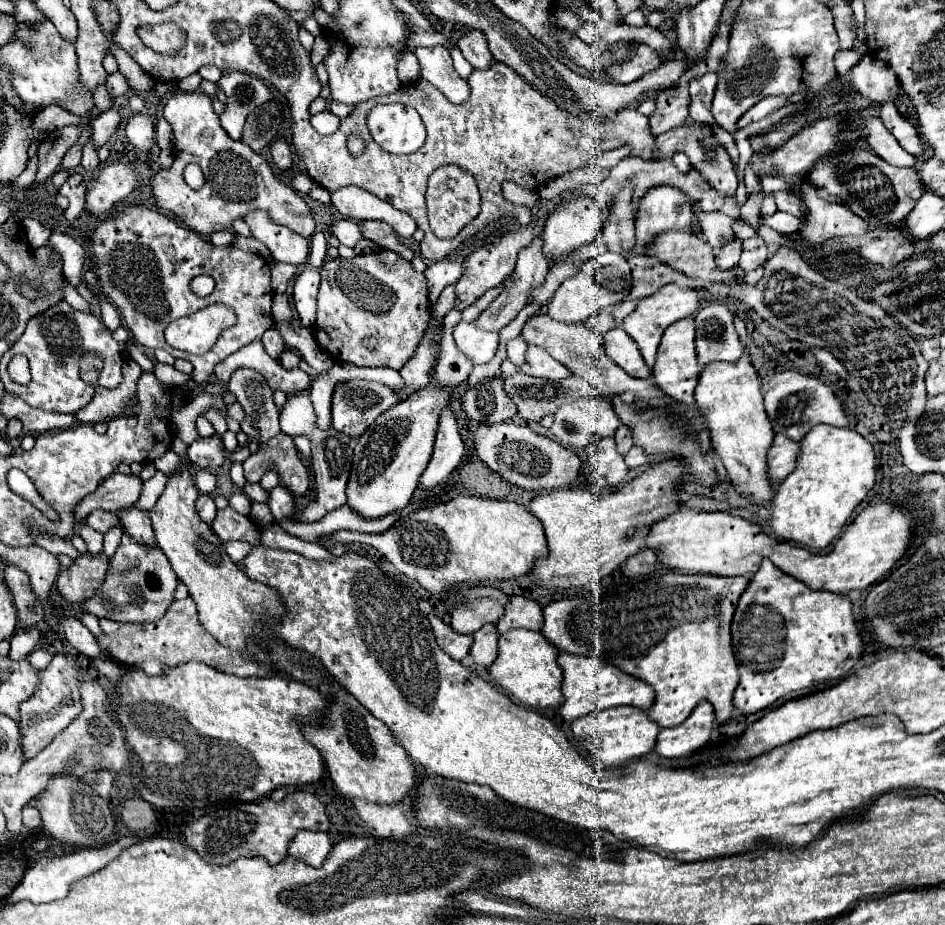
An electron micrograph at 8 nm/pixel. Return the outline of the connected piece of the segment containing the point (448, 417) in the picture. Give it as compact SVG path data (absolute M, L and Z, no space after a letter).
M447 409L439 419L439 429L435 435L435 449L425 473L419 479L421 489L433 489L443 485L453 469L461 463L465 455L465 445L461 441L453 411Z

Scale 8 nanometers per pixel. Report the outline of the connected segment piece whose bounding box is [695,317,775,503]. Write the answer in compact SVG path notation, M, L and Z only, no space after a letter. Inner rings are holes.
M735 317L734 326L741 343L745 345L745 353L735 363L727 363L727 361L707 363L703 373L699 375L695 401L711 431L711 445L721 455L723 465L733 485L737 487L737 491L749 497L753 503L767 503L773 491L771 491L771 483L765 483L765 451L773 441L775 431L763 409L761 377L751 365L751 357L747 351L749 335L747 335L746 325L739 317Z

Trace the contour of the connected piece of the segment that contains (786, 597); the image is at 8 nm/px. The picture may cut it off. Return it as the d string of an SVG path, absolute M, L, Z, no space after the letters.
M783 571L753 575L733 613L731 641L741 675L733 705L743 713L757 713L813 681L829 681L837 677L839 663L863 653L849 599L813 591Z

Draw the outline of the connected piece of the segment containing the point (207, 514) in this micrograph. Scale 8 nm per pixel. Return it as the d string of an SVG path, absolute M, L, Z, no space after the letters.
M199 495L199 499L197 499L197 513L199 513L199 517L207 525L213 523L215 513L217 513L217 507L215 507L215 503L213 503L213 499L209 495Z

